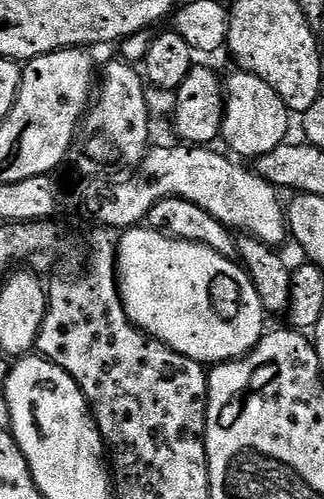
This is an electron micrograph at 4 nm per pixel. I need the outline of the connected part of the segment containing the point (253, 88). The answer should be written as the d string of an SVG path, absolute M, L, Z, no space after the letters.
M233 70L229 77L227 75L224 77L223 83L226 94L225 117L220 139L225 140L226 146L224 147L234 157L256 158L263 154L271 154L271 150L286 143L288 136L285 135L289 132L291 113L283 102L283 98L279 98L279 94L275 94L275 90L271 90L271 86L263 82L263 78L250 72Z

